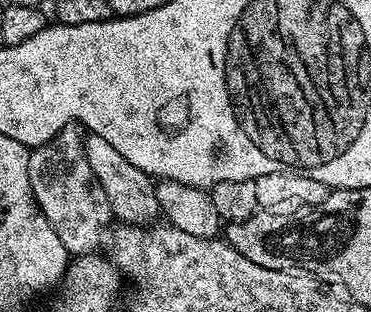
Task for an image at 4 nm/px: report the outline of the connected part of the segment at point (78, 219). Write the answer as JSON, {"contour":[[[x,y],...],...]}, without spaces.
{"contour":[[[78,124],[66,125],[46,145],[31,149],[29,183],[39,210],[45,219],[49,219],[53,231],[57,231],[57,239],[65,243],[68,254],[82,255],[102,250],[107,228],[113,225],[113,214],[101,183],[97,183],[97,175],[93,175],[93,167],[89,167],[85,137]]]}

